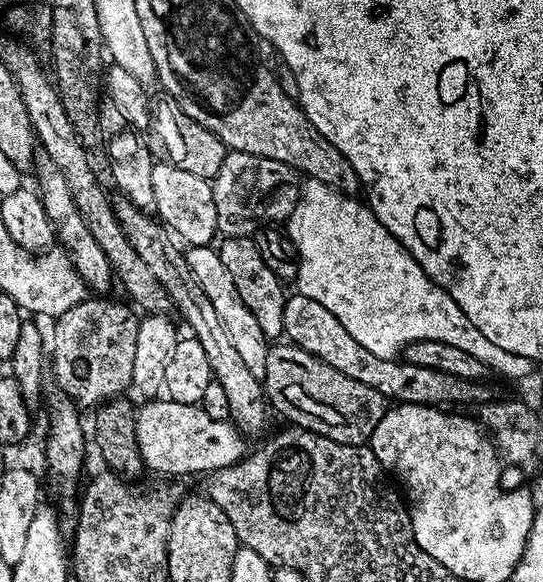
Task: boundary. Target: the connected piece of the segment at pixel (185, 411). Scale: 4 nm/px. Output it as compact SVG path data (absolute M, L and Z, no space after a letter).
M168 397L149 399L143 405L136 410L138 449L143 464L149 471L153 470L163 475L187 475L189 473L205 475L235 465L246 456L246 438L240 429L229 420L211 419L200 406L179 403Z

